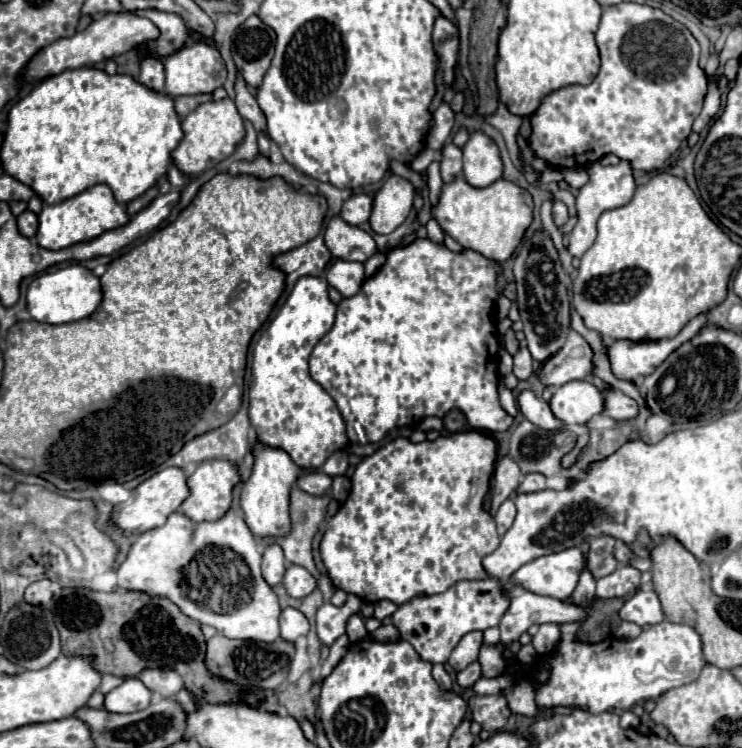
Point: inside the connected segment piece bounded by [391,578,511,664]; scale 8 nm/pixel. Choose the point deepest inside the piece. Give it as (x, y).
(433, 625)

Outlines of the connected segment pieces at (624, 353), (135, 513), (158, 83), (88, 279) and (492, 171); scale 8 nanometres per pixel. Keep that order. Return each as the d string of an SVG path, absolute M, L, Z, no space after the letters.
M695 316L675 338L655 340L655 342L631 342L631 340L615 340L607 346L607 354L611 360L611 370L621 380L635 380L639 376L651 374L667 356L677 350L683 342L689 342L703 326L707 324L707 316Z
M165 468L157 474L153 474L151 478L147 478L145 482L141 482L131 492L129 500L117 504L111 512L111 518L113 518L115 526L119 526L123 530L125 536L137 536L137 534L157 528L157 526L163 526L167 516L173 514L187 496L189 496L189 488L187 488L187 476L183 474L183 470L181 468Z
M145 56L139 64L141 72L139 72L139 82L145 84L151 90L163 90L165 86L165 72L163 72L163 64L157 56Z
M69 264L49 274L41 274L27 288L27 312L33 320L45 324L67 324L87 318L101 302L101 284L85 266Z
M473 132L463 146L463 178L475 188L485 188L501 176L503 162L495 142L483 132Z

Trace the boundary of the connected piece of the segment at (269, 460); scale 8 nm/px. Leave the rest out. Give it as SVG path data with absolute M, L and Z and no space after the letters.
M257 438L249 446L253 454L253 472L243 484L241 508L245 522L255 536L283 536L289 532L289 490L293 482L304 472L281 448L271 448Z

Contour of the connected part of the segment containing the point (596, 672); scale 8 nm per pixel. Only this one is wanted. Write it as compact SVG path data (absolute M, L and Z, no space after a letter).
M659 622L655 626L645 628L633 640L603 640L599 644L581 644L575 640L579 624L561 624L561 642L551 654L551 676L549 680L537 688L537 704L539 706L579 706L591 710L591 714L601 714L607 710L631 710L637 702L655 700L663 692L691 684L699 678L699 672L707 666L703 656L701 638L695 628L687 624L673 624L673 622Z

